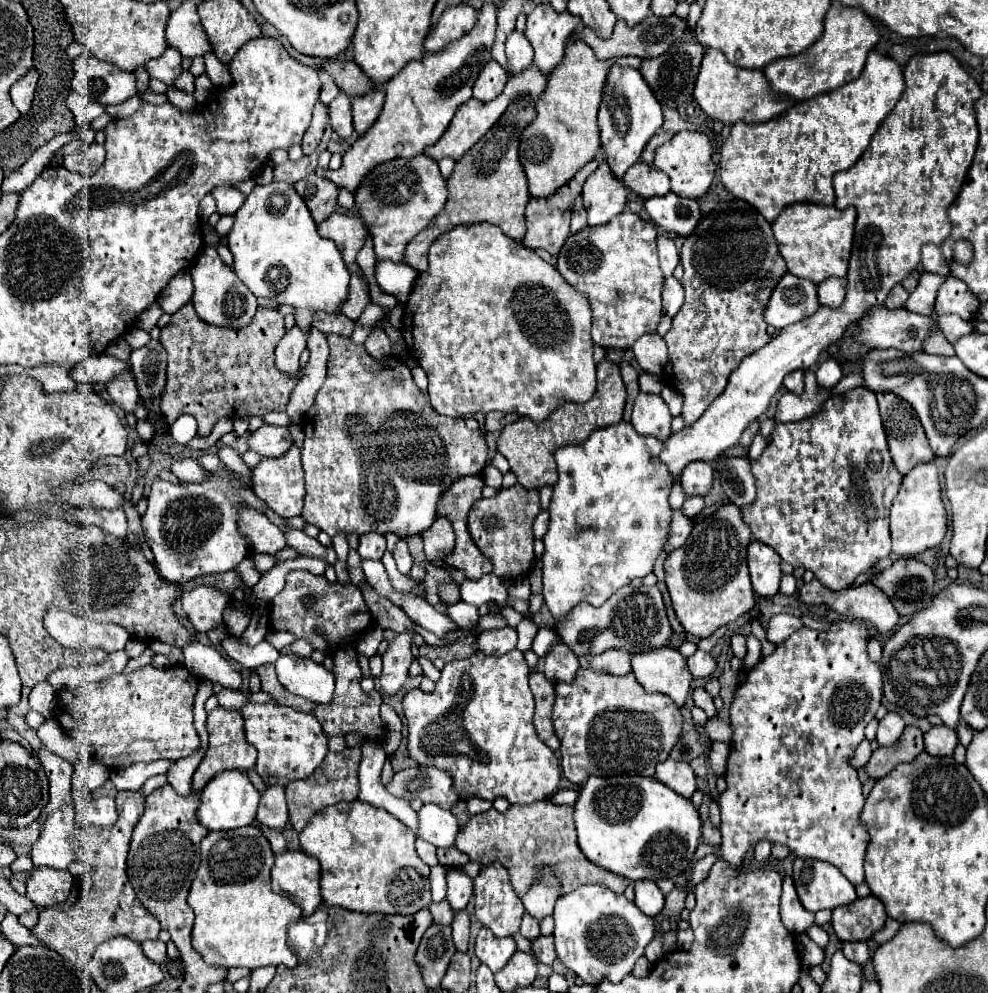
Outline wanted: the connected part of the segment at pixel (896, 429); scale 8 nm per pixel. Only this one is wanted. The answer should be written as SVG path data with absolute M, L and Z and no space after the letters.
M876 393L878 397L878 405L880 405L880 413L882 413L882 423L888 435L888 445L890 445L890 455L894 459L894 465L898 467L898 471L902 475L906 475L912 467L916 467L918 463L926 463L934 459L934 453L928 445L928 439L924 435L924 429L914 413L914 409L910 407L908 401L904 401L902 397L896 397L892 393Z

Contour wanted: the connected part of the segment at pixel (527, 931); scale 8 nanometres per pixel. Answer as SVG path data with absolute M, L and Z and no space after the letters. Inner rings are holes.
M524 913L524 917L522 917L522 925L520 925L520 933L526 937L526 939L536 939L538 935L540 935L540 923L534 919L534 917L530 917L528 913Z

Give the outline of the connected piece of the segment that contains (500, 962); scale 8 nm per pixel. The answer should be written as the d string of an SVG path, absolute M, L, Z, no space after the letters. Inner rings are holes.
M482 927L478 937L476 937L476 945L474 945L474 953L476 957L490 967L490 971L500 971L508 959L514 955L516 951L516 943L512 937L496 937L490 929Z

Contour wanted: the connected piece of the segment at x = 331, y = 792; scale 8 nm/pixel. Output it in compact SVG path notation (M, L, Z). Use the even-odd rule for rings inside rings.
M348 747L342 753L328 753L326 761L318 767L318 773L310 781L294 781L286 787L286 801L290 809L290 823L294 831L302 831L306 823L324 807L336 805L338 801L356 801L358 797L358 765L360 765L360 747Z

